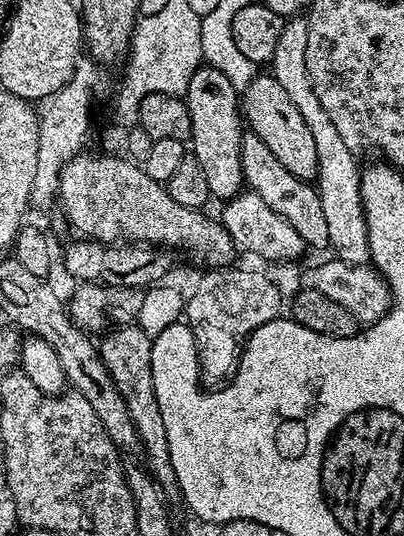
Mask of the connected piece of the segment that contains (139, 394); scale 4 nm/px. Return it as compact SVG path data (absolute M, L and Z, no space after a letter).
M119 325L103 337L103 343L101 339L98 344L99 355L105 361L105 369L109 369L109 377L113 377L113 385L117 385L117 393L121 393L125 401L125 409L129 409L129 417L143 446L145 466L155 478L155 484L162 489L168 504L178 504L181 496L173 473L173 461L169 457L169 437L165 437L165 420L161 417L161 409L157 409L157 393L153 389L152 336L146 335L137 325Z

